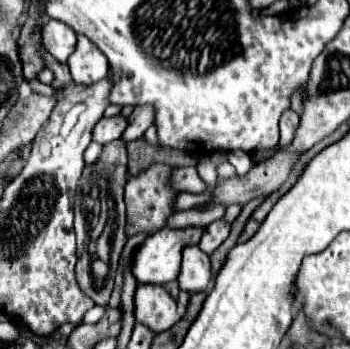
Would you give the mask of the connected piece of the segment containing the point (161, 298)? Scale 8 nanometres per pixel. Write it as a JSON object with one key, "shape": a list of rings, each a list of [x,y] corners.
{"shape":[[[143,283],[135,293],[135,319],[149,325],[151,331],[161,333],[175,325],[181,317],[177,313],[177,303],[163,285]]]}

